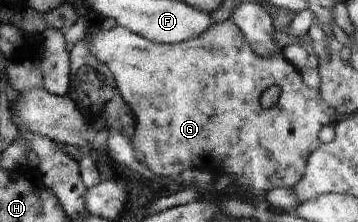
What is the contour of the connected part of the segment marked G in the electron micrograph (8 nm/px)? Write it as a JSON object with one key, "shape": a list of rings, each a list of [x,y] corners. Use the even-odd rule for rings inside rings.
{"shape":[[[230,18],[222,22],[215,22],[207,31],[204,31],[199,37],[193,38],[193,41],[175,42],[174,44],[162,44],[135,32],[126,27],[116,24],[105,24],[104,29],[95,32],[90,29],[88,32],[90,48],[96,55],[96,58],[104,63],[113,74],[116,87],[120,91],[125,103],[130,107],[131,113],[134,115],[134,128],[132,134],[127,138],[132,143],[134,156],[137,159],[137,166],[144,169],[146,173],[153,177],[165,177],[165,179],[173,179],[179,176],[182,171],[189,168],[200,168],[210,170],[215,174],[222,175],[229,173],[235,177],[236,185],[243,187],[253,187],[259,191],[271,191],[273,188],[292,188],[303,176],[307,169],[308,157],[311,152],[315,152],[317,147],[322,143],[318,133],[324,125],[334,125],[336,111],[321,97],[320,88],[309,88],[302,78],[300,70],[295,68],[285,59],[283,53],[273,54],[268,58],[258,56],[249,46],[243,32],[237,27],[237,24]],[[271,85],[277,85],[281,89],[277,103],[265,109],[260,104],[261,94]]]}

